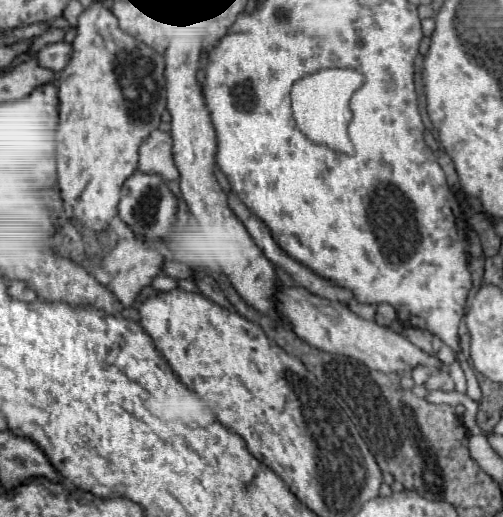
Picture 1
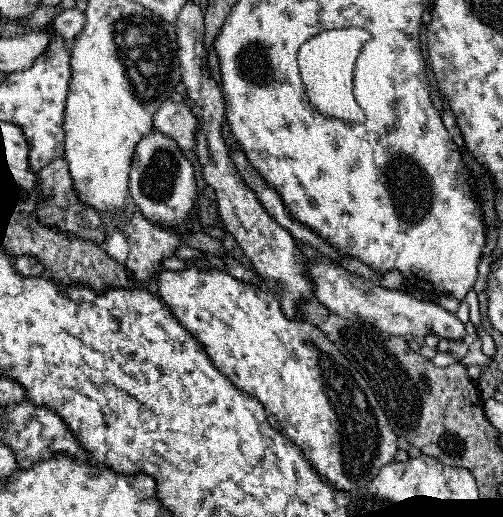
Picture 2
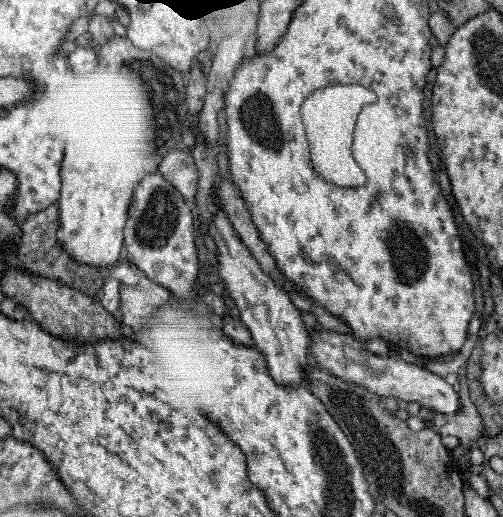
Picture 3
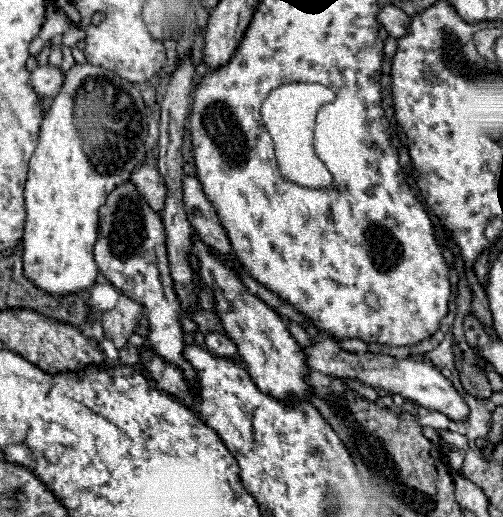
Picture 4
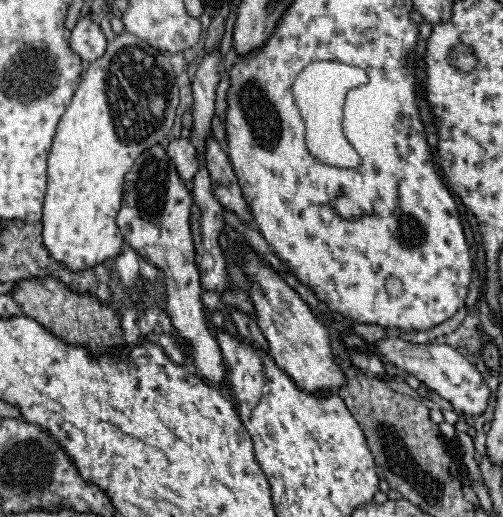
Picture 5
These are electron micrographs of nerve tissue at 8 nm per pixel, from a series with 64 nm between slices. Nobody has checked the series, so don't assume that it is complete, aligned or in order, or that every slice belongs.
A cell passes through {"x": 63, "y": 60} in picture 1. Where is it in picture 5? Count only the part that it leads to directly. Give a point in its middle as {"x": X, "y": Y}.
{"x": 88, "y": 40}

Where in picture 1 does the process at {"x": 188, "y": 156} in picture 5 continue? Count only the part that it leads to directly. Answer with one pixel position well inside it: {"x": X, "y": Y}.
{"x": 156, "y": 153}

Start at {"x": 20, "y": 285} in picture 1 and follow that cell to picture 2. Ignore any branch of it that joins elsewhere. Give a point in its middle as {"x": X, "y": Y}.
{"x": 27, "y": 266}

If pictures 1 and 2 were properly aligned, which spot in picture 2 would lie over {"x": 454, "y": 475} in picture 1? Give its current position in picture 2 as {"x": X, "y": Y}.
{"x": 471, "y": 436}

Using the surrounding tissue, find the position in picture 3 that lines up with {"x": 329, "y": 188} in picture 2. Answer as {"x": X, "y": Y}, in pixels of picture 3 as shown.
{"x": 323, "y": 246}

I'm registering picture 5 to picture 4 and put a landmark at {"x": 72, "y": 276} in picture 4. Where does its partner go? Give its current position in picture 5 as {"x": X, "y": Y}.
{"x": 94, "y": 242}

